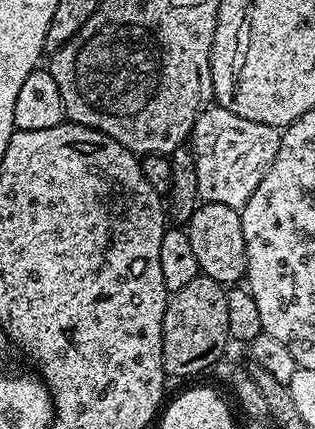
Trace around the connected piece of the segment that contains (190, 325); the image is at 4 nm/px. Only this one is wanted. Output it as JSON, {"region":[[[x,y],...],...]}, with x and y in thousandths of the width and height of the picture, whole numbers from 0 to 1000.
{"region":[[[629,639],[616,646],[616,655],[603,655],[584,671],[543,681],[533,690],[533,709],[527,711],[527,739],[514,748],[514,814],[521,816],[521,869],[524,876],[546,879],[562,874],[565,881],[584,883],[594,874],[622,874],[632,865],[648,865],[657,855],[683,858],[689,848],[714,834],[711,816],[721,814],[724,800],[730,802],[730,758],[717,732],[717,692],[724,678],[714,662],[695,660],[686,653],[673,653],[667,643],[648,639]]]}

